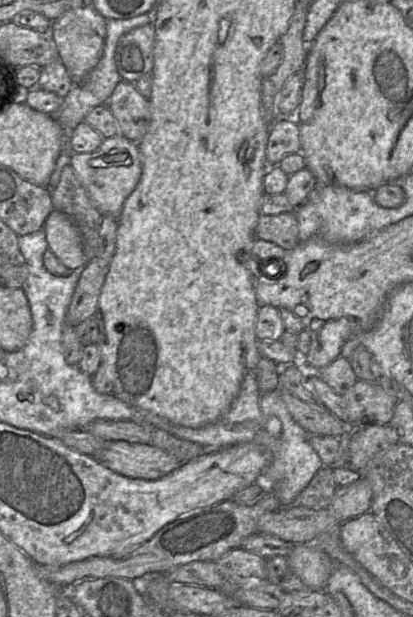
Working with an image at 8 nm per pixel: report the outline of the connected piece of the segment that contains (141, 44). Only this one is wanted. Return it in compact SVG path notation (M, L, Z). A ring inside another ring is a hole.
M153 24L137 27L118 41L114 60L122 80L135 83L143 75L151 74L154 64Z

